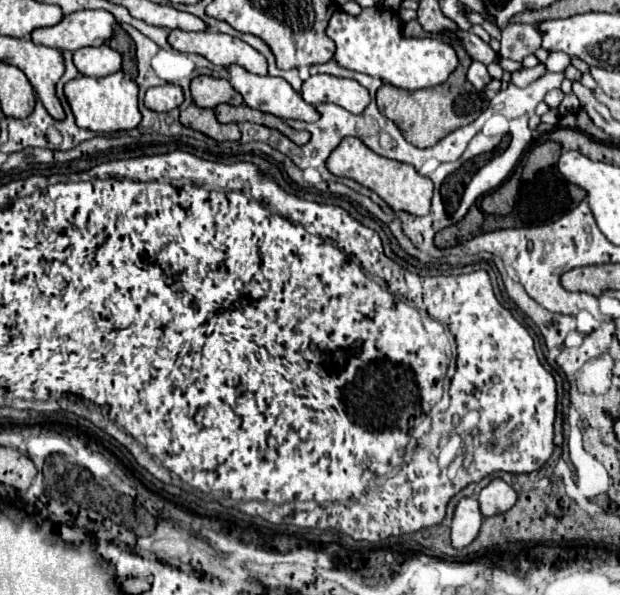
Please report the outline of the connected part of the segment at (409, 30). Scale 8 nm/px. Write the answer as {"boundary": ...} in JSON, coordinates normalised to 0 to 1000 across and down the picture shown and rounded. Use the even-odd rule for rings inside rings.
{"boundary":[[[661,34],[661,37],[655,37],[655,40],[648,44],[648,61],[655,61],[655,64],[665,64],[665,61],[671,61],[671,64],[687,64],[690,54],[684,54],[681,44],[677,44],[671,34]]]}

